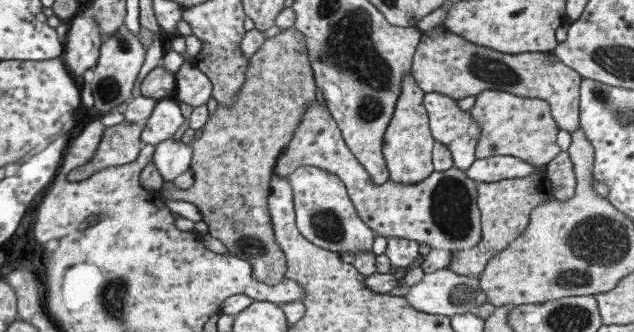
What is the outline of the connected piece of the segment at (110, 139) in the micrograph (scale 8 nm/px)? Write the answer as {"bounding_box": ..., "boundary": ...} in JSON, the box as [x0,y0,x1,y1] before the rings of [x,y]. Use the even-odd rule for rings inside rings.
{"bounding_box":[67,121,144,181],"boundary":[[[121,121],[104,127],[101,141],[89,162],[77,166],[67,174],[67,181],[81,181],[104,167],[119,166],[133,161],[141,149],[139,141],[144,123]]]}

